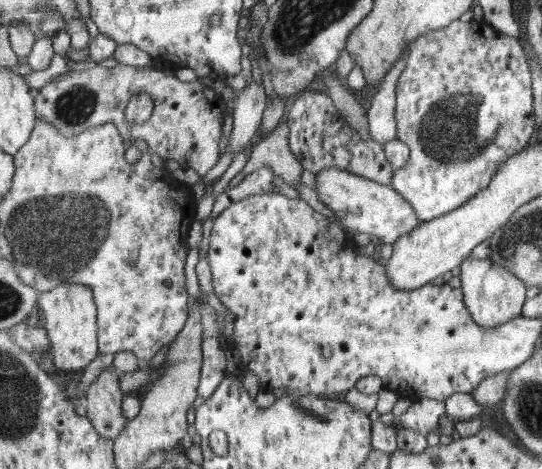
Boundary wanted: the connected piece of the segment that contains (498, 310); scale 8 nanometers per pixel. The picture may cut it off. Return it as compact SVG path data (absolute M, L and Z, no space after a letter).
M471 253L467 256L456 271L461 280L460 289L463 292L464 305L473 321L481 328L499 327L512 319L521 316L521 308L524 307L525 284L513 273L505 270L501 265L495 264L489 258L477 260Z

